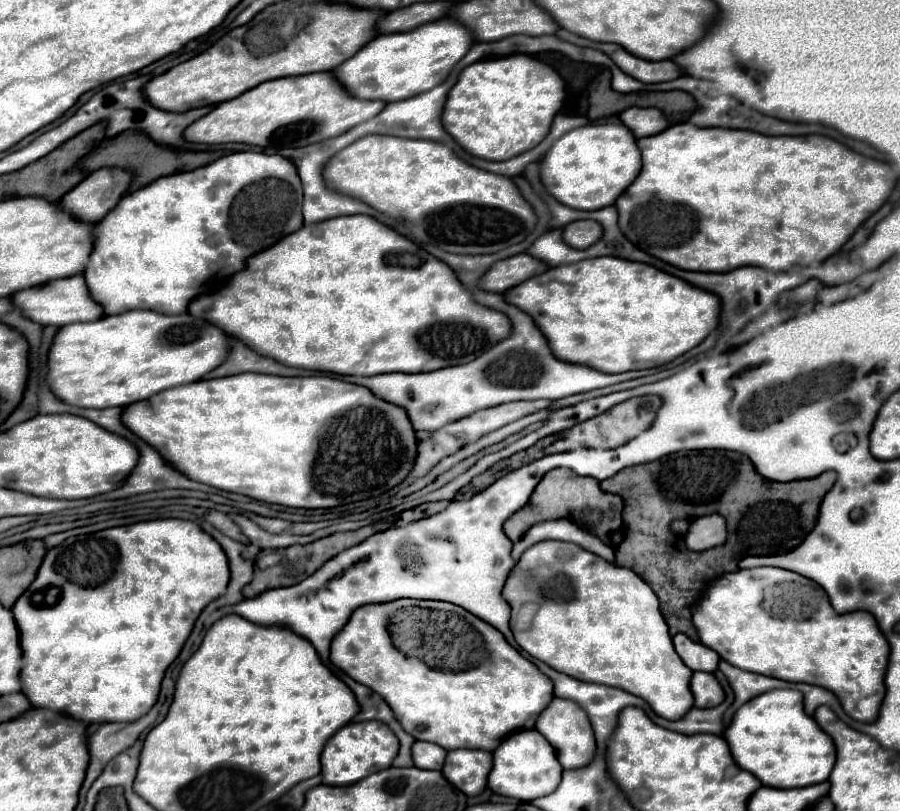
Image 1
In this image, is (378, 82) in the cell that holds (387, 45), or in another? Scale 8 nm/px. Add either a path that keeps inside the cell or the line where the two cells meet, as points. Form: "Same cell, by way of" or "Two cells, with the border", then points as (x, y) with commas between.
Same cell, by way of (381, 47)

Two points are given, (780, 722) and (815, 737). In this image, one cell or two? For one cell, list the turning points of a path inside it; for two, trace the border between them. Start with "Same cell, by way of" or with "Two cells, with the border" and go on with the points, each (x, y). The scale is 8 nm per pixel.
Same cell, by way of (794, 717)

